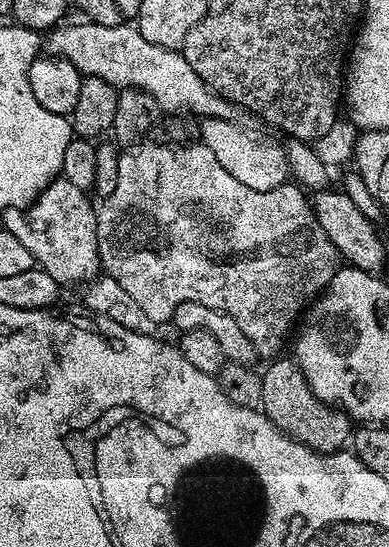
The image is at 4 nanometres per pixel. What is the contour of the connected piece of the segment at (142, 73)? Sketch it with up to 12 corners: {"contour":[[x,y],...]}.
{"contour":[[66,22],[45,51],[152,94],[163,113],[235,119],[181,51],[137,27]]}

